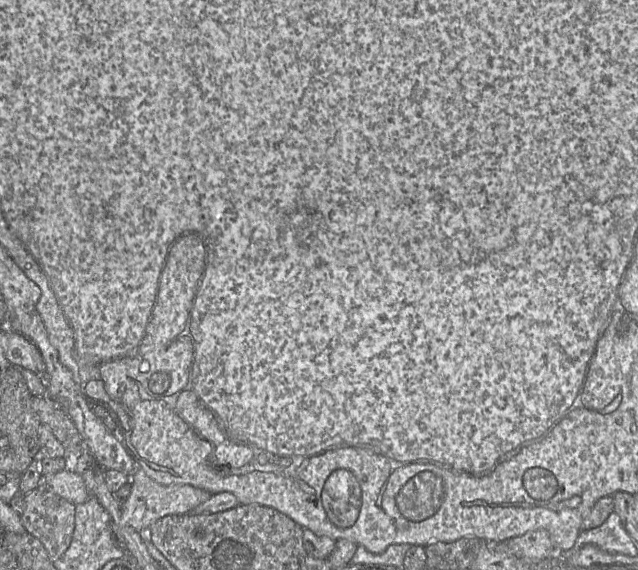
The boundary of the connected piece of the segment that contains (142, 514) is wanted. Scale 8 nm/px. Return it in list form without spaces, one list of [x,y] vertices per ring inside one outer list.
[[[136,467],[131,475],[132,491],[121,505],[120,526],[132,527],[139,533],[145,533],[159,519],[169,515],[184,515],[191,512],[212,494],[189,484],[162,485],[151,479],[141,467]]]

